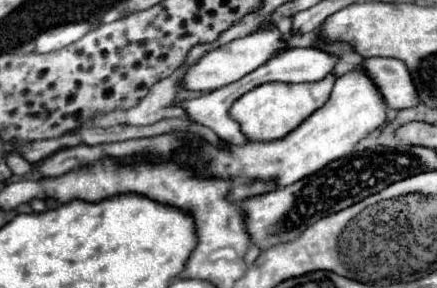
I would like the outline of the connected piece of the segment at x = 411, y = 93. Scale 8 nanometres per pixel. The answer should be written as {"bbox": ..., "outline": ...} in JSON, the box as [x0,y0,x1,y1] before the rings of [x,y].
{"bbox":[362,57,420,109],"outline":[[[370,57],[362,63],[362,67],[376,81],[390,109],[408,109],[420,103],[414,79],[402,61],[388,57]]]}

